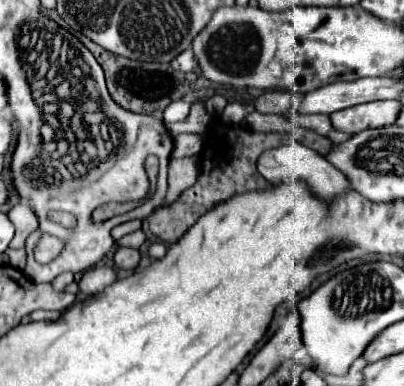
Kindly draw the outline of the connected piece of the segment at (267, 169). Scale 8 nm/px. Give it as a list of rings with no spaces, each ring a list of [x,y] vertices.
[[[283,145],[266,150],[258,158],[258,172],[270,184],[284,182],[290,176],[300,176],[302,180],[306,180],[306,184],[310,186],[310,190],[316,196],[320,196],[322,200],[332,200],[332,198],[336,198],[338,194],[342,194],[342,192],[346,192],[350,188],[350,182],[346,180],[346,176],[338,168],[330,166],[330,162],[326,162],[326,158],[320,156],[314,150],[285,150]]]

